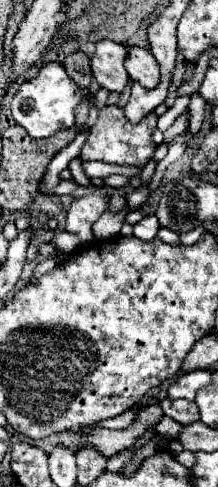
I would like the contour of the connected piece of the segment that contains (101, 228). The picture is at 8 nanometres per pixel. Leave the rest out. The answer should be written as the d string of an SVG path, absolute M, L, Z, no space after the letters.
M109 212L102 214L92 226L94 236L99 240L105 240L109 236L119 234L119 230L123 226L123 218L125 218L125 212L121 212L121 214L109 214Z

